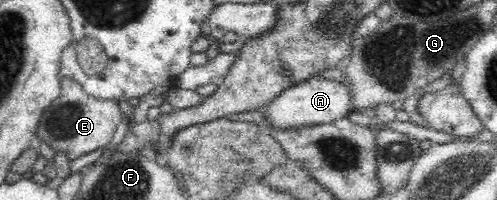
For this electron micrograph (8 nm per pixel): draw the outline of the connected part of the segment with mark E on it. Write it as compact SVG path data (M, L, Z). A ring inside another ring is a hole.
M61 78L61 93L44 110L36 136L52 147L56 153L62 152L72 161L87 153L101 152L114 137L116 128L122 124L122 110L119 102L98 100L88 95L80 82Z

